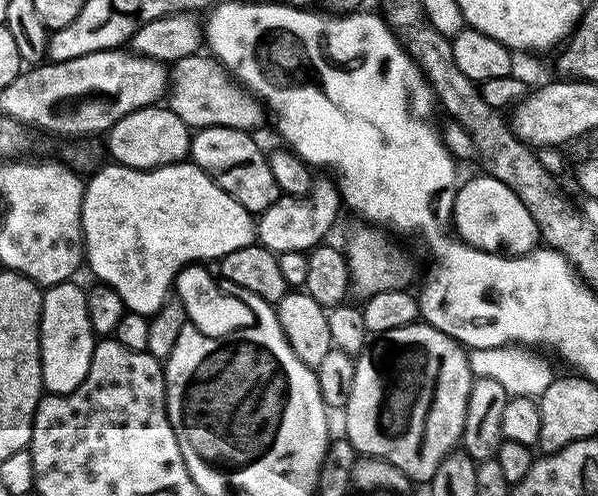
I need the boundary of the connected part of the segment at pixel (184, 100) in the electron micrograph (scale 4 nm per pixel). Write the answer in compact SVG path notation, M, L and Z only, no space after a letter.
M196 52L169 66L165 104L188 126L193 121L210 121L212 127L254 131L262 121L263 106L231 76L221 61L210 55L202 56L201 52Z

